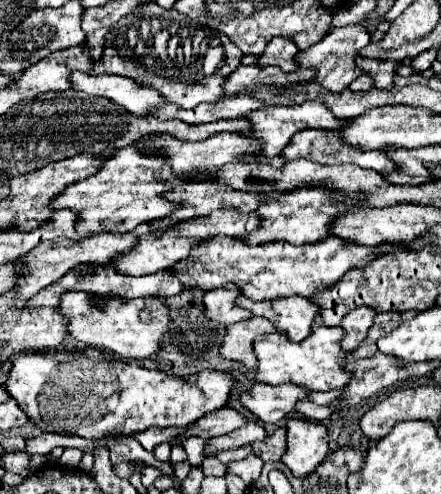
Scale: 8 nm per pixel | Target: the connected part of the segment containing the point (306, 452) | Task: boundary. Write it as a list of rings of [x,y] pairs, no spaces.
[[[290,417],[288,429],[288,449],[282,463],[296,475],[306,477],[312,473],[328,455],[328,429],[322,423],[314,423],[300,417]]]

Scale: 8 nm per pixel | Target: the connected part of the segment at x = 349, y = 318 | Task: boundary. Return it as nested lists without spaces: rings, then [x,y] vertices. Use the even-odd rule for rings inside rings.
[[[356,307],[352,313],[348,313],[342,321],[342,329],[346,331],[344,335],[344,349],[356,349],[356,345],[360,345],[360,341],[366,337],[368,329],[374,325],[374,317],[376,317],[376,309],[368,309],[368,307]]]

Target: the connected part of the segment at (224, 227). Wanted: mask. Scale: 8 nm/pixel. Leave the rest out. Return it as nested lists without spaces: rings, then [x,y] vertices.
[[[216,209],[206,217],[196,217],[196,219],[188,219],[188,221],[174,225],[162,237],[142,237],[130,253],[114,257],[110,261],[110,267],[118,269],[120,273],[128,273],[128,275],[150,275],[150,273],[174,267],[178,261],[188,257],[188,253],[192,251],[194,245],[198,245],[200,241],[208,241],[208,237],[226,235],[226,237],[242,239],[244,235],[260,229],[260,225],[262,225],[262,221],[260,221],[258,213],[244,213],[240,209]]]

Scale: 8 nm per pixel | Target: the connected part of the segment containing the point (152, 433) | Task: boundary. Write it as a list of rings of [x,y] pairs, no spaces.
[[[146,429],[144,433],[134,433],[132,439],[136,439],[146,451],[152,451],[156,445],[160,443],[168,443],[172,439],[176,439],[180,433],[184,433],[184,429]]]

